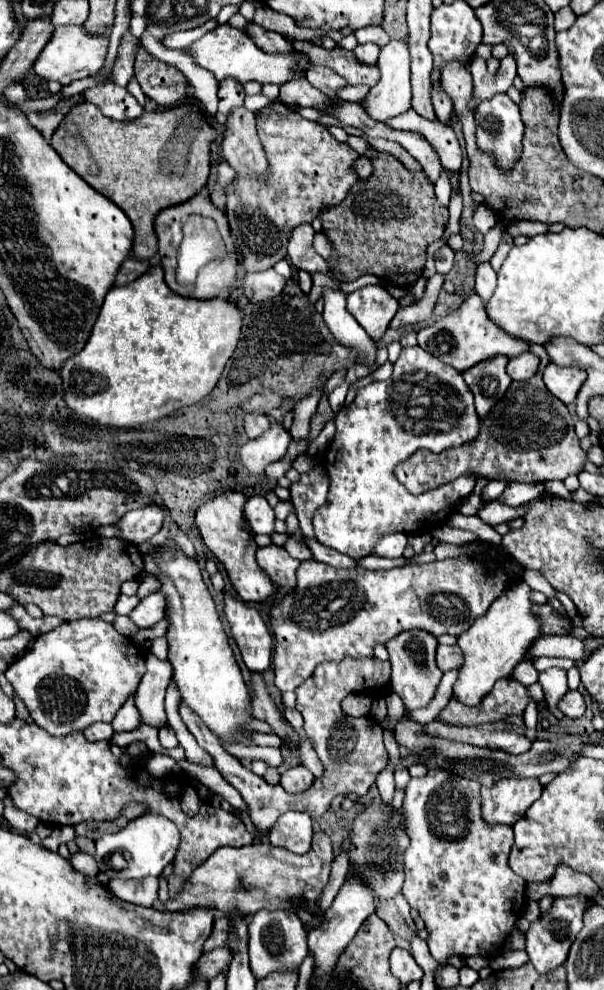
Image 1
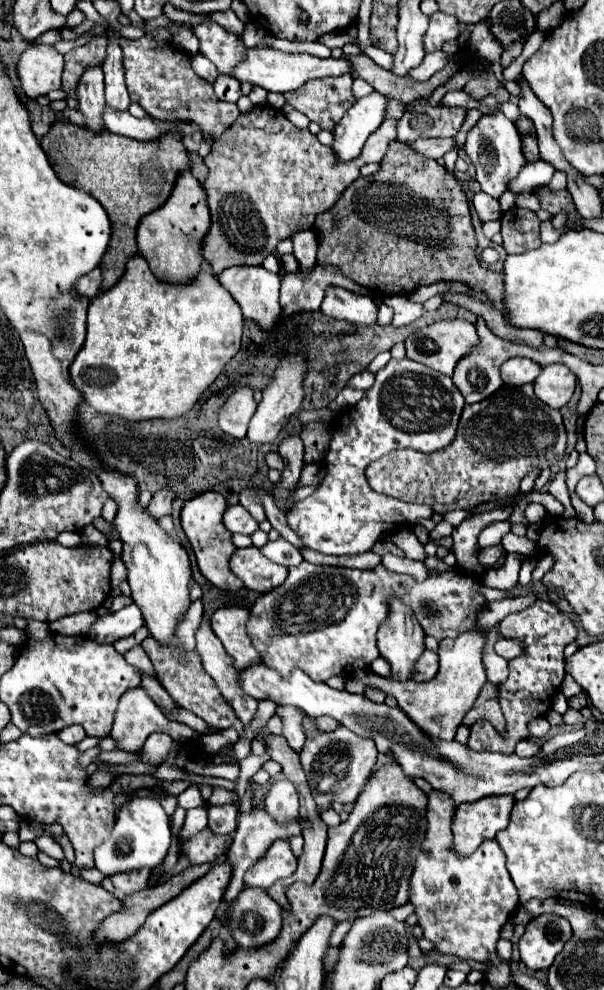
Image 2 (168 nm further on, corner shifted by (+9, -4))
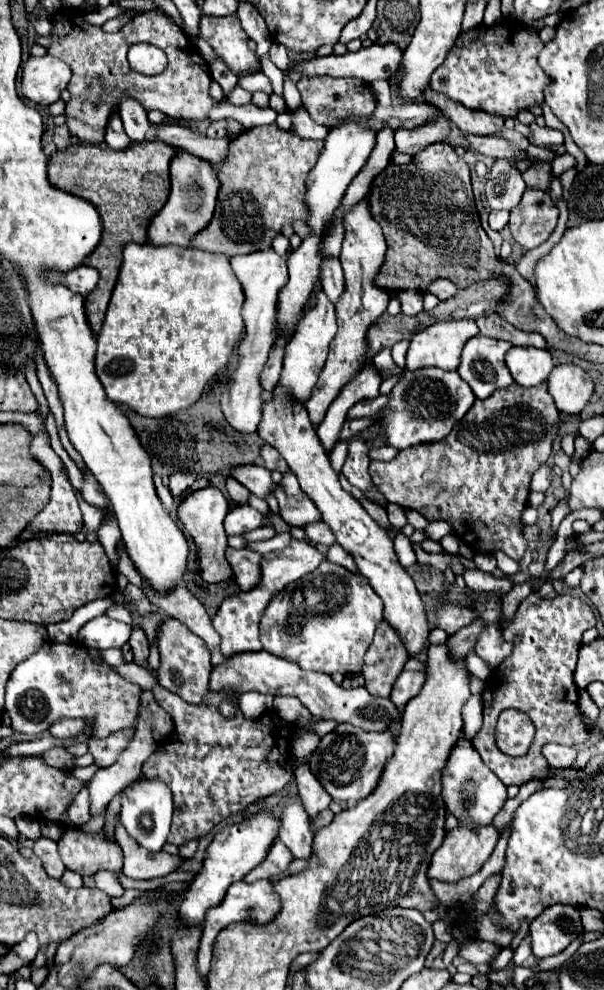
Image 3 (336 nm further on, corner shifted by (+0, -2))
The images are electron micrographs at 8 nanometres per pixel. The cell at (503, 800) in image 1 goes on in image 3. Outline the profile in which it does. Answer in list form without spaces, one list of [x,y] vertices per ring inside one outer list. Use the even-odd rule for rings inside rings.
[[[492,824],[486,828],[478,828],[478,830],[468,830],[466,826],[454,828],[452,832],[446,834],[442,846],[432,856],[432,862],[428,868],[428,878],[442,880],[442,882],[458,882],[466,876],[476,874],[484,866],[484,862],[490,858],[496,842],[498,842],[498,832],[494,830]]]

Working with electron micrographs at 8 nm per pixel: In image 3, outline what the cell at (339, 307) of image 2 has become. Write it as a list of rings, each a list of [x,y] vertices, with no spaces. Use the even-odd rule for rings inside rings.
[[[326,258],[320,268],[320,282],[322,290],[328,294],[332,302],[338,302],[340,294],[344,292],[344,276],[338,258]]]

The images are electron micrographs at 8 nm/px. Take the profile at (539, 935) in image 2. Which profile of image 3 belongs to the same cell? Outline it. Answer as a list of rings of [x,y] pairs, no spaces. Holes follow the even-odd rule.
[[[552,904],[530,924],[532,952],[536,958],[560,954],[580,934],[580,910],[568,904]]]

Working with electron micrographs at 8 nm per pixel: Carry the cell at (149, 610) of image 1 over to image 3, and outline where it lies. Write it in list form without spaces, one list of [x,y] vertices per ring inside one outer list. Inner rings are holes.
[[[98,616],[90,622],[86,622],[80,632],[78,640],[94,650],[106,650],[106,648],[120,648],[128,642],[132,632],[132,626],[112,620],[108,616]]]

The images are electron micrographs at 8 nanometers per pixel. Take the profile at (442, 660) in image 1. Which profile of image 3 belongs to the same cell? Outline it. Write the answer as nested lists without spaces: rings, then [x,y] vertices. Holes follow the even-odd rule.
[[[402,670],[396,684],[392,686],[390,700],[402,708],[410,698],[414,698],[420,692],[426,680],[426,673],[412,672],[412,670]]]

